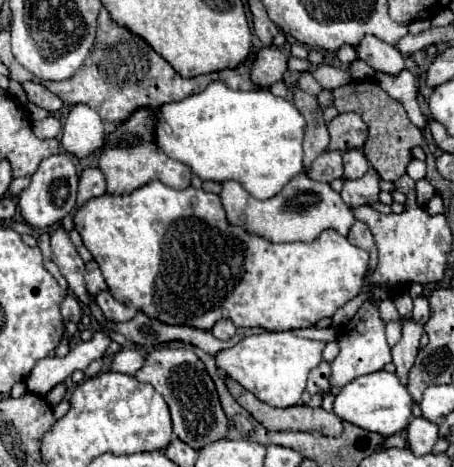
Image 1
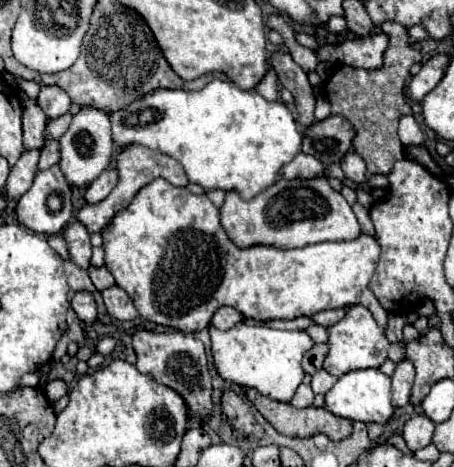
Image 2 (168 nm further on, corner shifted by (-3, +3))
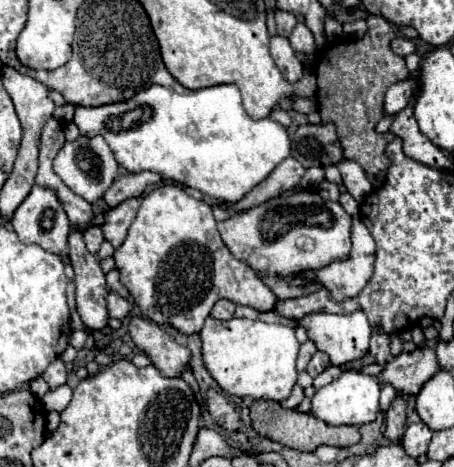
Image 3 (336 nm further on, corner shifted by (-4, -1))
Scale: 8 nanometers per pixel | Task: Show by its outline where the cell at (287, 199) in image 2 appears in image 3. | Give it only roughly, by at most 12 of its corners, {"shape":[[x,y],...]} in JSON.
{"shape":[[292,192],[218,222],[278,300],[286,278],[348,258],[352,218]]}

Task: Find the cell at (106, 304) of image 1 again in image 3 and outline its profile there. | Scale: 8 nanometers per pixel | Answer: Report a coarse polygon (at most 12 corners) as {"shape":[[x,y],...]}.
{"shape":[[110,292],[108,312],[112,318],[130,316],[132,304],[126,298]]}

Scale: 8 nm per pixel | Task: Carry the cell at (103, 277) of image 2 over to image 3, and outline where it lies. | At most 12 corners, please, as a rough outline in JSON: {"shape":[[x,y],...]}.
{"shape":[[118,270],[108,272],[108,288],[132,300],[126,286],[120,282]]}

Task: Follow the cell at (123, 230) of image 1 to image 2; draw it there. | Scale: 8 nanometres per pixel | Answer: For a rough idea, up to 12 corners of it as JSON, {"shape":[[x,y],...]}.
{"shape":[[163,178],[103,228],[139,314],[293,320],[363,304],[379,242],[239,248]]}

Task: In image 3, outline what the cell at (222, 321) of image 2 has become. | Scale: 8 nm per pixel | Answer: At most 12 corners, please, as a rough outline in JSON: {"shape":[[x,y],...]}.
{"shape":[[218,300],[210,316],[230,320],[234,304],[230,300]]}

